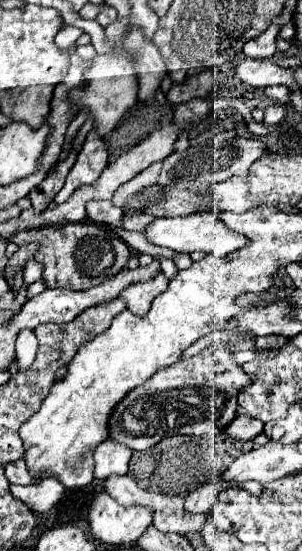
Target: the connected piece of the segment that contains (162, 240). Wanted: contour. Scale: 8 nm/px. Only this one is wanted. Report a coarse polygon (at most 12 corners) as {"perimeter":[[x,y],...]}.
{"perimeter":[[215,211],[157,217],[149,243],[177,253],[227,255],[243,235]]}

